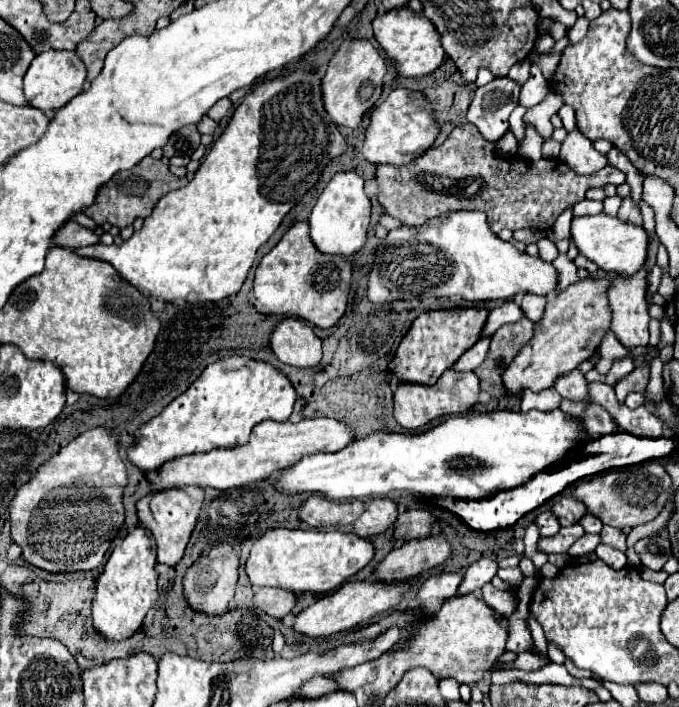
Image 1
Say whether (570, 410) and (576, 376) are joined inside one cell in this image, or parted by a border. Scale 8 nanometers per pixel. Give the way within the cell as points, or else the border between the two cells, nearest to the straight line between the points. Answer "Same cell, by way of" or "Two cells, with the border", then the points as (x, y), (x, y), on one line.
Two cells, with the border (564, 399), (573, 402), (588, 402)

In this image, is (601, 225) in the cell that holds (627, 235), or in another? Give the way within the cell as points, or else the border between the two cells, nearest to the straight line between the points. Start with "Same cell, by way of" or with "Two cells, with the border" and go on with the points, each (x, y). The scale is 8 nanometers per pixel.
Same cell, by way of (613, 233)

